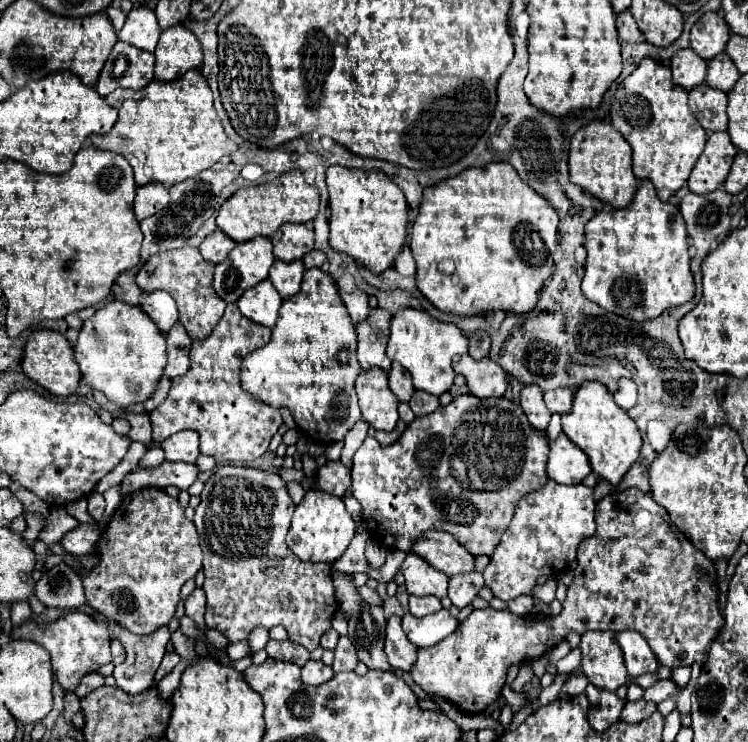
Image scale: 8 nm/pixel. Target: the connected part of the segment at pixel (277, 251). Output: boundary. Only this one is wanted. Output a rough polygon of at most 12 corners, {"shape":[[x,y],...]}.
{"shape":[[282,224],[274,256],[292,262],[314,250],[314,230]]}

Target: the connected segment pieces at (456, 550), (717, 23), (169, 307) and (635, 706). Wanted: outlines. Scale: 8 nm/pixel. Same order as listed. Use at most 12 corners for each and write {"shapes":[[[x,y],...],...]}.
{"shapes":[[[430,530],[414,544],[446,576],[474,572],[474,556],[452,538]],[[706,12],[690,30],[704,60],[724,52],[730,28],[720,12]],[[144,294],[140,308],[166,334],[180,320],[174,298]],[[626,702],[620,720],[636,724],[656,712],[654,702]]]}

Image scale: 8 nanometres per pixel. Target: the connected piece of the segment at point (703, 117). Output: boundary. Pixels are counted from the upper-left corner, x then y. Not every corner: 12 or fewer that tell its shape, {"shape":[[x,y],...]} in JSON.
{"shape":[[688,90],[690,110],[708,132],[726,130],[726,92]]}

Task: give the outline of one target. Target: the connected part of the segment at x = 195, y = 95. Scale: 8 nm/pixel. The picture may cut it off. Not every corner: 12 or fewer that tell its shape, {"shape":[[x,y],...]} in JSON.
{"shape":[[198,70],[114,90],[96,148],[140,186],[184,182],[238,146]]}

